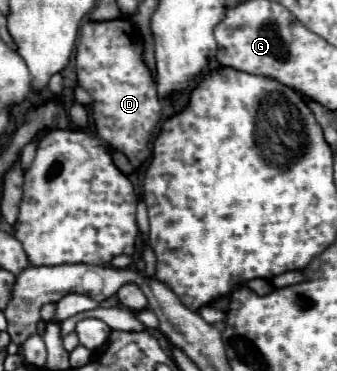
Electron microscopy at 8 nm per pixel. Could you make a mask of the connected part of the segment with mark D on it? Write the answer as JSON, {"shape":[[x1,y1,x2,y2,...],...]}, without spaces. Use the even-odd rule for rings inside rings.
{"shape":[[113,19,113,21,85,21,79,31,77,55,75,55,75,71,79,85,91,93,93,105,91,113,95,119,95,127,99,137,111,145,113,149,121,151,133,167,139,167,149,157,149,139,153,129,161,119,161,101,157,97,157,85,143,61,143,41,139,29,129,19]]}

